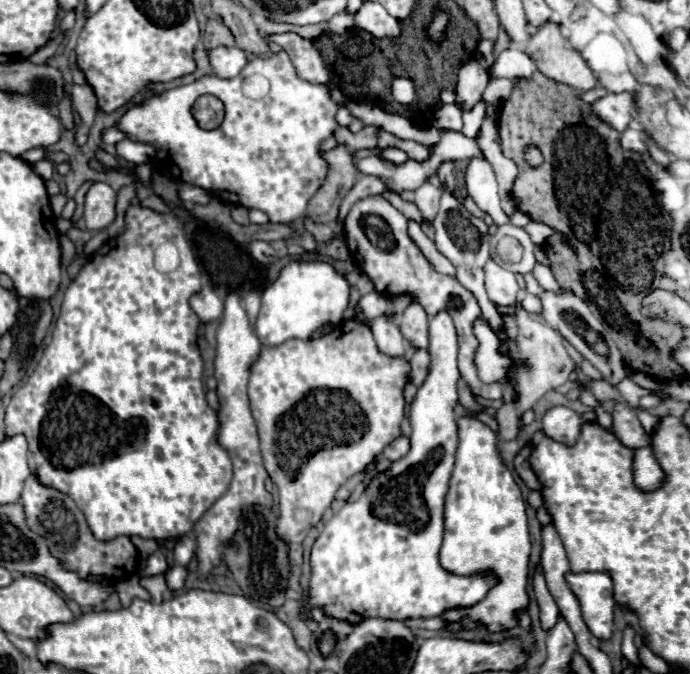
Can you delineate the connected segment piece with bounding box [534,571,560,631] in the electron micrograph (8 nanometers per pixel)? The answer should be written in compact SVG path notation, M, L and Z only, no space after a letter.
M540 571L534 575L534 593L536 593L536 601L540 605L540 623L542 623L542 629L550 631L558 623L560 611L558 611L554 599L552 599L550 591L546 589L546 583L544 583L544 577L542 577Z

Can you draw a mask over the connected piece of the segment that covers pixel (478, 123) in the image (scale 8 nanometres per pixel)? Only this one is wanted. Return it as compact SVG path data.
M486 101L474 105L472 109L464 111L464 127L462 127L462 133L466 137L476 137L480 127L482 127L482 121L486 117Z

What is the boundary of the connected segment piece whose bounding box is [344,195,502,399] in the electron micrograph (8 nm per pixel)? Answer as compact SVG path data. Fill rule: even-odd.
M380 195L358 199L350 207L346 225L344 225L346 245L348 245L350 253L356 257L354 259L356 265L360 267L362 273L366 273L370 277L376 291L382 293L384 297L398 297L398 295L408 293L418 305L424 307L428 317L434 317L440 311L450 311L454 325L456 325L456 333L458 333L458 345L460 345L458 369L460 369L462 379L466 381L466 385L470 387L470 391L474 395L480 395L484 399L500 399L502 385L500 383L492 383L492 385L482 383L476 375L476 367L472 365L472 357L474 357L474 349L476 349L476 337L472 335L472 321L482 315L474 295L466 287L462 287L454 277L436 273L432 269L428 259L422 255L422 251L410 239L406 221L408 219ZM370 217L378 217L378 219L370 219Z

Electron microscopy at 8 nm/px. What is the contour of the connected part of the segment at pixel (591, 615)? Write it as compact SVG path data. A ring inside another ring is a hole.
M568 573L566 581L582 607L584 623L598 641L606 641L612 635L614 597L612 581L606 573Z

